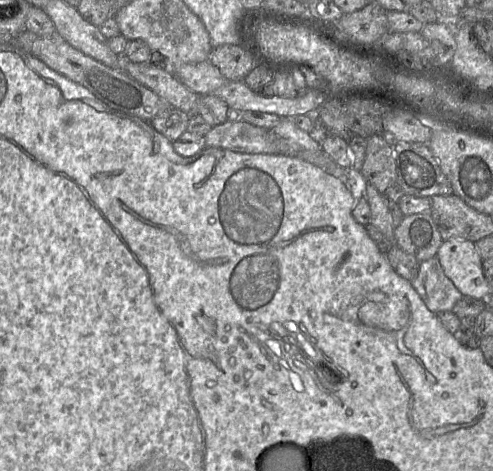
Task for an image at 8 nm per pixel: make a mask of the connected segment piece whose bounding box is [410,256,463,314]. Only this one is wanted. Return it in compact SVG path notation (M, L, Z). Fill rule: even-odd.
M436 256L420 262L417 276L410 283L427 308L435 314L452 311L455 304L463 297L445 275Z

